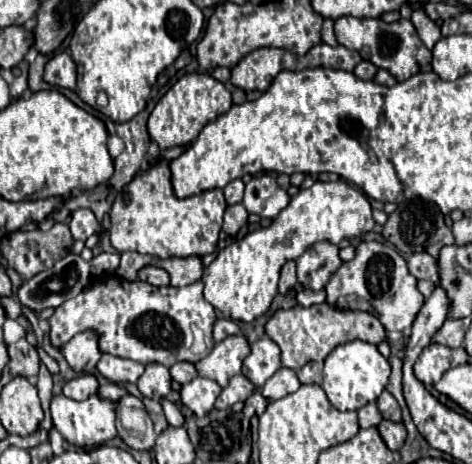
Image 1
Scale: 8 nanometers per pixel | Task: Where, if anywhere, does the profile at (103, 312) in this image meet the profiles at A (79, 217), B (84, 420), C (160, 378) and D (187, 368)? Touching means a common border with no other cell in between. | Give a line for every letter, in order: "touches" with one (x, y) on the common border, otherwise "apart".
A: apart
B: apart
C: touches (158, 362)
D: touches (181, 361)

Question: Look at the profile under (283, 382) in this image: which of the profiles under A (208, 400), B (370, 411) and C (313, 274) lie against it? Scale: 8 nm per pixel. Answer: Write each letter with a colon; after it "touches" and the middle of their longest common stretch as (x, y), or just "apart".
A: apart
B: apart
C: apart

